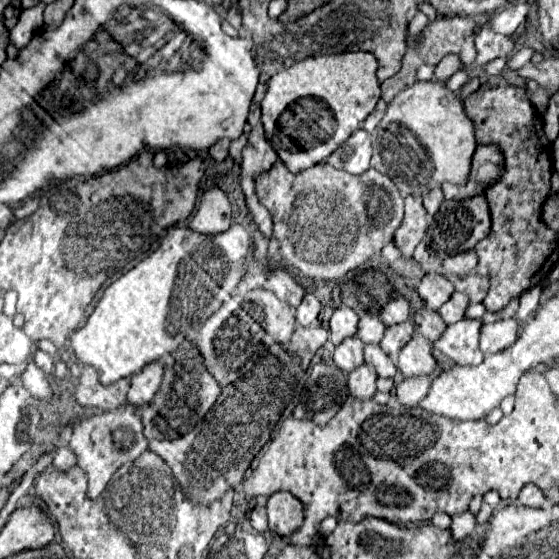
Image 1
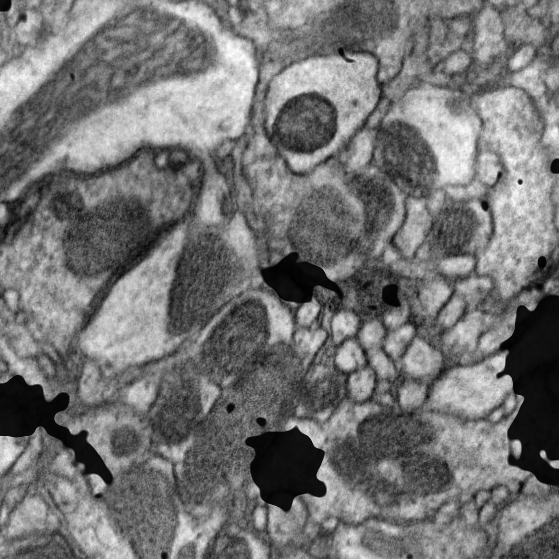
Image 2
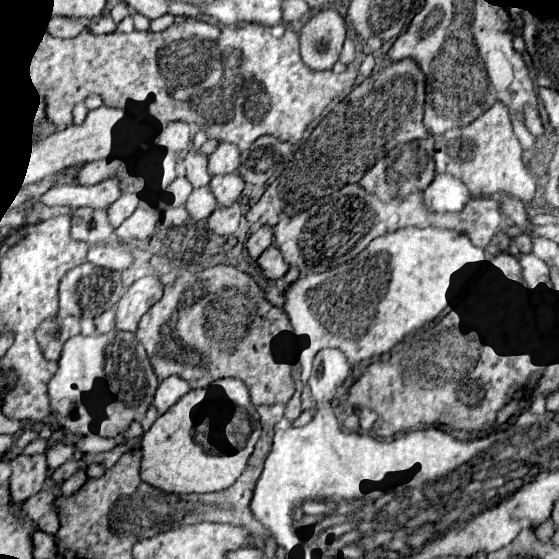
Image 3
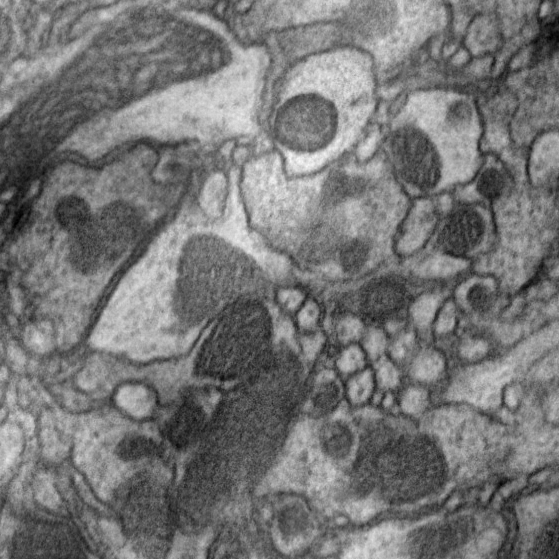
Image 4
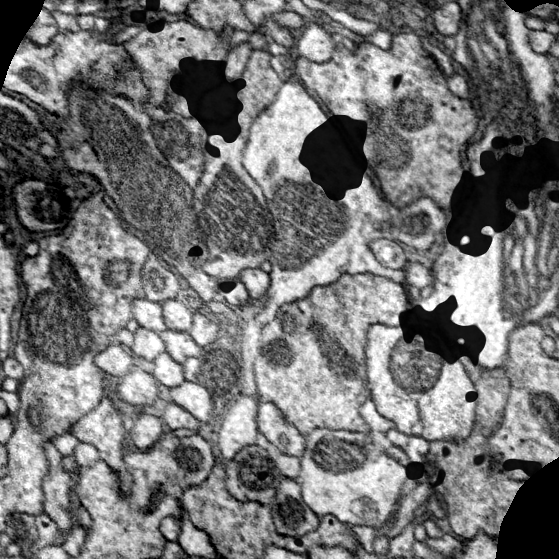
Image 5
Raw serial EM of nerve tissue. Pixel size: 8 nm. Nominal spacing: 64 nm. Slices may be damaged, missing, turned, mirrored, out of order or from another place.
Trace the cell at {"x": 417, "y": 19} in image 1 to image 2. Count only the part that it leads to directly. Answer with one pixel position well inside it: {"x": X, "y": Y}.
{"x": 421, "y": 34}

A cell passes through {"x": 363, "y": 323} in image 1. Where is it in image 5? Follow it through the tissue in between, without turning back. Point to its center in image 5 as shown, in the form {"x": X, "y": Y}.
{"x": 179, "y": 345}

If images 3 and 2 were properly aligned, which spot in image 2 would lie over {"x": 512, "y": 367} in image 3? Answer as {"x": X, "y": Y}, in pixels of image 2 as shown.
{"x": 34, "y": 243}

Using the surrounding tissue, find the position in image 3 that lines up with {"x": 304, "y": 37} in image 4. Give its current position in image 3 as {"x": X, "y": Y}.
{"x": 205, "y": 511}

